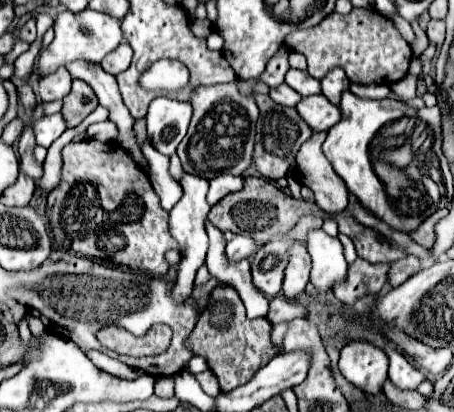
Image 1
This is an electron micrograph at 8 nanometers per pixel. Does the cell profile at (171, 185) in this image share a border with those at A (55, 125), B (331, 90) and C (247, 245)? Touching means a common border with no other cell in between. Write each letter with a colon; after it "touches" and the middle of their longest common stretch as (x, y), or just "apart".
A: apart
B: apart
C: apart

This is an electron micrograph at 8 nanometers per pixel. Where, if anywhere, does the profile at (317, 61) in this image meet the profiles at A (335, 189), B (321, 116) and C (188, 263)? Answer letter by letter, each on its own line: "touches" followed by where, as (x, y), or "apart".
A: apart
B: apart
C: apart

